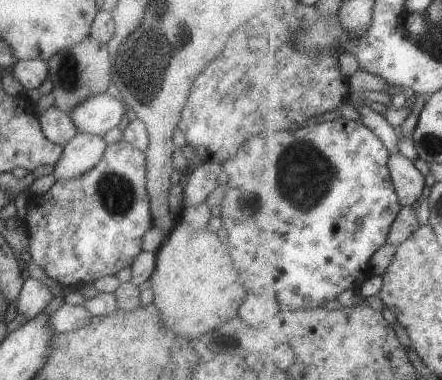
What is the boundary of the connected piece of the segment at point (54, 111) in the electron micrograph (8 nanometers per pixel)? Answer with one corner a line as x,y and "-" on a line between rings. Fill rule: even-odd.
54,104
41,113
39,121
46,138
62,146
79,133
68,114
63,113

